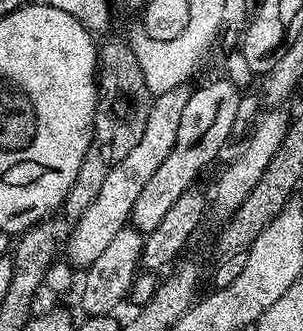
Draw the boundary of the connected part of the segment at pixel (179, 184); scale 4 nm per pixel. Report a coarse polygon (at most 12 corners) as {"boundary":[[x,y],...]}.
{"boundary":[[224,76],[188,94],[170,156],[134,200],[141,234],[193,189],[233,137],[242,90]]}

